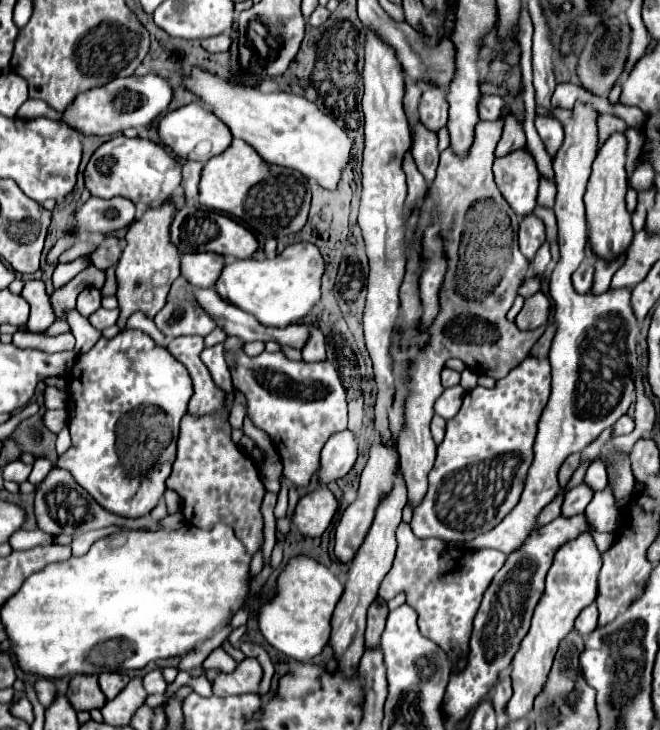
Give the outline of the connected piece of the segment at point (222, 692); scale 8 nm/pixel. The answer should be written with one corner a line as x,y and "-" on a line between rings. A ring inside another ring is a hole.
244,659
242,663
238,663
234,673
222,673
222,677
216,677
216,685
212,685
212,691
218,697
258,693
260,679
262,679
260,663
256,659

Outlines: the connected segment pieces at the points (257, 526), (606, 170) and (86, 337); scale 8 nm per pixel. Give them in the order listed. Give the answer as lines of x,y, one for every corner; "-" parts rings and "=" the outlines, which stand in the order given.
222,343
200,353
202,363
208,367
214,383
224,389
226,399
224,407
210,415
190,415
186,413
180,423
180,437
178,437
178,455
172,465
172,475
166,481
166,487
176,491
182,497
182,513
186,523
198,529
212,529
216,523
226,523
234,529
236,537
246,547
246,553
252,557
264,545
264,519
260,513
260,505
264,499
264,483
260,479
260,471
256,469
254,461
232,441
230,437
230,409
234,405
234,387
232,377
224,359
=
614,133
606,143
604,149
600,149
598,157
592,165
592,177
588,181
588,189
584,195
586,205
586,221
588,221
588,243
596,259
604,261
616,261
620,255
624,255
632,243
634,229
632,229
632,217
626,209
626,169
624,169
624,153
626,153
626,137
624,133
=
76,309
70,310
66,317
72,327
72,335
76,337
76,347
92,347
102,337
102,333
98,329
94,329
88,323
88,319
80,317
80,313

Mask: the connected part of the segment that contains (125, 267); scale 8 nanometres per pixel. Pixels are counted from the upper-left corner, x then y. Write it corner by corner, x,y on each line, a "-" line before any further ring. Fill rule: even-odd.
172,199
148,205
126,233
126,247
116,267
116,279
118,279
116,299
120,305
120,321
118,321
120,329
124,329
126,319
136,311
154,317
162,309
162,305
166,305
168,291
174,279
180,275
180,255
170,241
170,223
174,213
176,207

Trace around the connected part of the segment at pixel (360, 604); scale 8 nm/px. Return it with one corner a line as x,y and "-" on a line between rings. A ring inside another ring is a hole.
398,469
394,475
394,487
380,499
378,507
376,507
376,517
372,521
372,527
362,543
362,547
358,549
356,557
350,563
350,571
348,571
348,581
344,585
344,593
334,609
332,615
332,635
330,635
330,647
334,649
334,659
338,661
338,671
352,677
356,673
356,667
364,655
364,629
366,629
366,611
370,607
370,603
376,599
378,595
378,587
382,583
382,579
386,577
386,573
392,567
394,561
394,553
396,553
396,537
394,531
402,521
402,509
406,505
408,497
406,497
406,483
402,477
402,471

